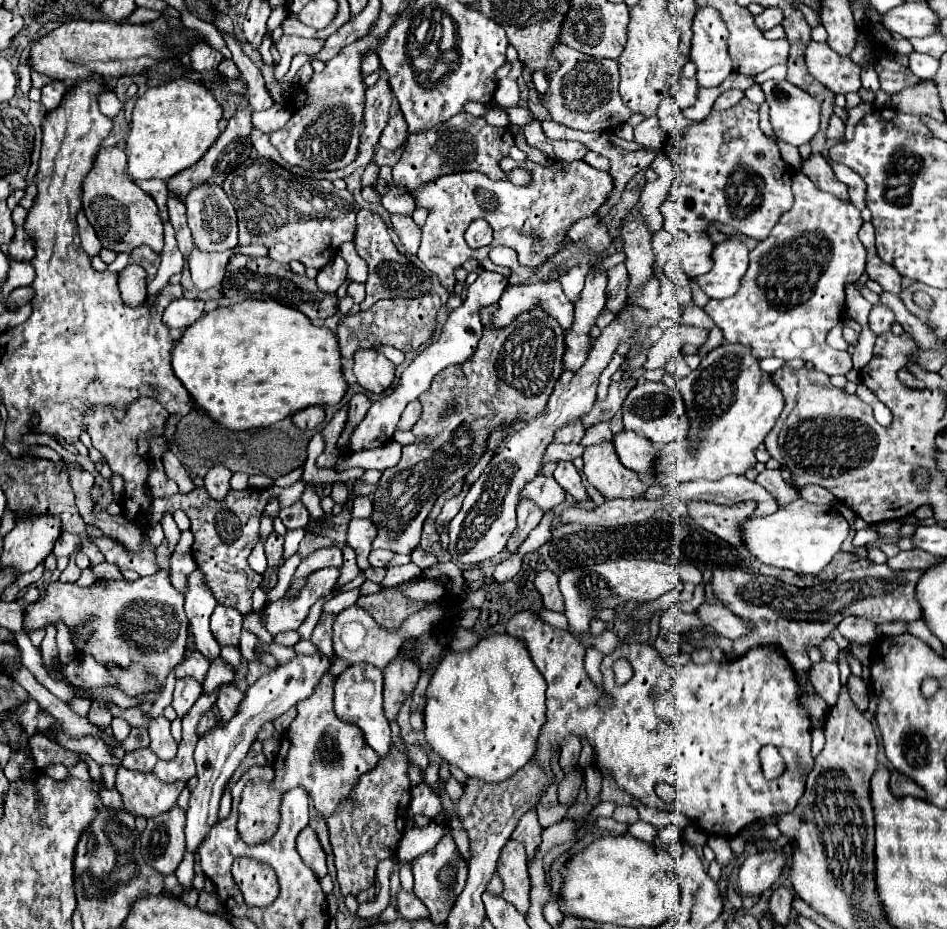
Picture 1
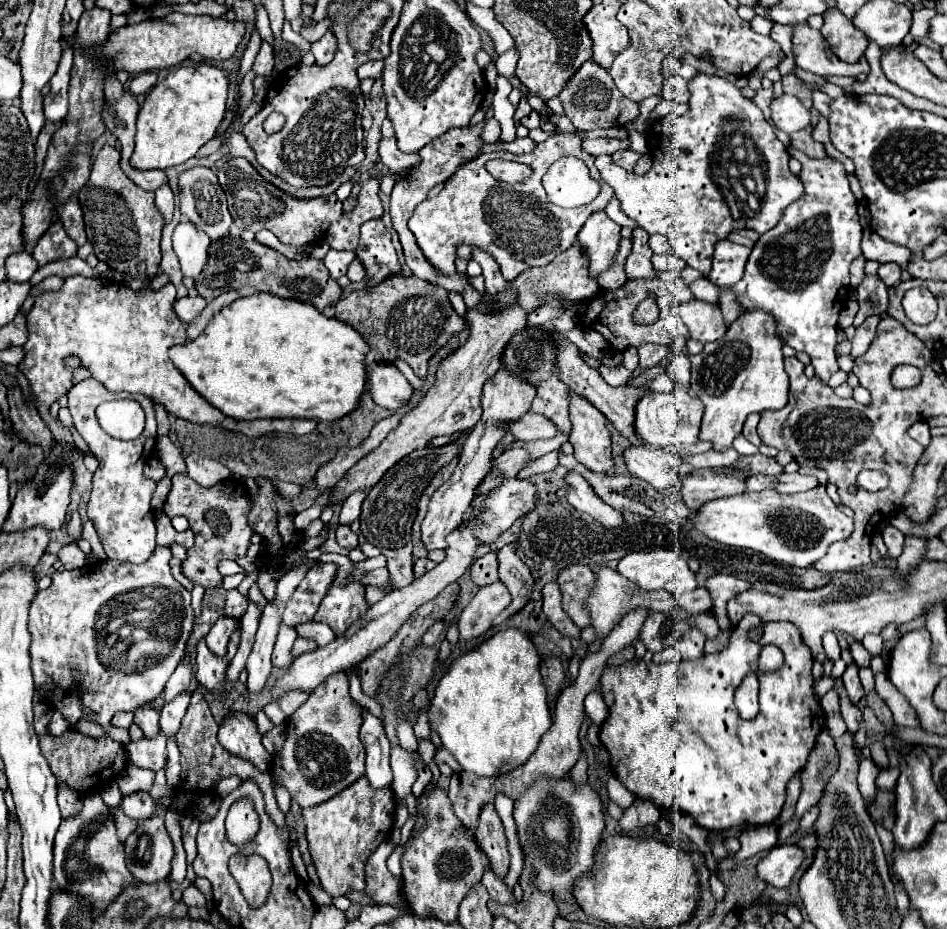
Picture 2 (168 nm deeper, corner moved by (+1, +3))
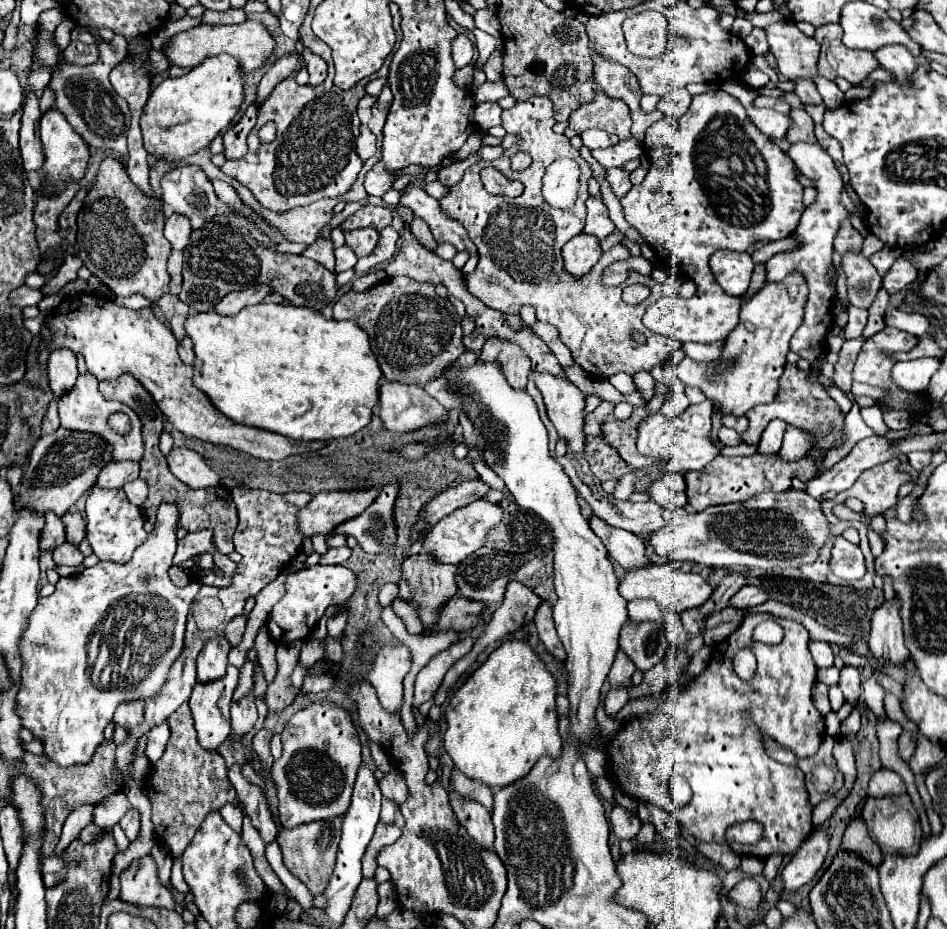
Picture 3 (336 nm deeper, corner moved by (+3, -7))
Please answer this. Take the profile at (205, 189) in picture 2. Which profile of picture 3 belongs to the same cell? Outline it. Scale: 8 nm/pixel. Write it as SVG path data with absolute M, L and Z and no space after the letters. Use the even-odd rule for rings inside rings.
M180 166L170 170L162 178L162 200L174 208L174 212L190 218L192 228L200 230L216 218L218 196L212 182L198 166Z

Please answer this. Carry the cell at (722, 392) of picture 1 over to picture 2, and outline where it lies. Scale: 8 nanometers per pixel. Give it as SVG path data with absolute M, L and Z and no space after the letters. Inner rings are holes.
M752 310L740 314L730 324L724 338L706 344L700 354L688 356L692 364L690 388L698 392L706 406L700 440L710 440L714 448L732 446L732 440L742 432L748 414L786 406L790 378L784 370L782 346L776 318L764 310Z

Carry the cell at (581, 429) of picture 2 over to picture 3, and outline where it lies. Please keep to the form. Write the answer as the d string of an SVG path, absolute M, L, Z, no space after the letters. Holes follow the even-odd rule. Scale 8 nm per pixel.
M532 372L532 380L544 396L548 418L558 430L558 436L568 442L570 452L584 454L586 432L584 432L584 394L568 380Z

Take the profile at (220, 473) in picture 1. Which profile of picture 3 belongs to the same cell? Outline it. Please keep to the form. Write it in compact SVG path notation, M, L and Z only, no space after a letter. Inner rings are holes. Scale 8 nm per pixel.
M172 448L168 456L170 472L182 480L186 486L198 490L208 486L218 486L220 476L208 468L208 464L202 460L202 456L190 448Z

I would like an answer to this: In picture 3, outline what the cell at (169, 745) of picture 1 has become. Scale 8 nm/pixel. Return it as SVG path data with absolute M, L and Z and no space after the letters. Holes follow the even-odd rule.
M140 700L120 704L114 714L114 722L124 726L126 730L130 730L130 726L138 726L138 722L142 722L142 710L144 710L144 702L140 702Z

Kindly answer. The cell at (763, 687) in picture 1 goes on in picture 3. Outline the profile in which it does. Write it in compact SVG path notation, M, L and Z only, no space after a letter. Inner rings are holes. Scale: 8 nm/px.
M750 614L744 618L740 628L730 634L726 640L712 648L712 658L708 668L690 680L690 684L676 694L660 692L660 706L648 714L628 720L608 742L608 764L606 764L606 778L612 780L624 794L634 796L642 802L656 802L656 794L670 794L668 782L672 774L682 774L690 788L692 800L680 808L670 806L670 812L676 816L690 834L694 834L702 842L718 842L728 844L734 852L746 856L768 858L770 854L782 852L784 856L792 854L802 840L810 834L810 814L812 808L808 806L808 796L804 788L804 772L798 766L784 766L768 756L764 748L764 736L776 740L784 748L790 748L796 758L806 758L818 752L822 738L824 738L824 716L816 710L812 702L812 686L816 682L816 664L808 650L808 630L792 620L770 616L770 614ZM774 620L784 628L784 640L776 646L756 642L752 638L754 628L764 622ZM750 648L758 660L758 670L752 682L742 682L734 672L732 658L738 650ZM758 820L764 824L764 834L758 844L738 844L726 840L726 828L736 822Z

